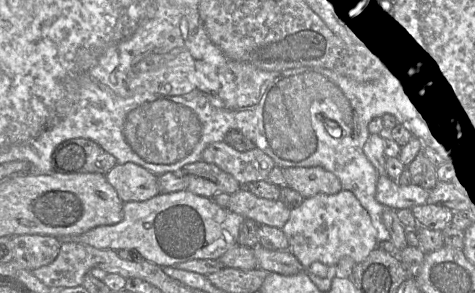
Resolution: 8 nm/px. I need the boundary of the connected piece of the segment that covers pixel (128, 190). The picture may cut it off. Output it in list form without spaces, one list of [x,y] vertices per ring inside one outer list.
[[[135,163],[117,164],[106,175],[125,202],[142,202],[159,194],[157,176]]]

